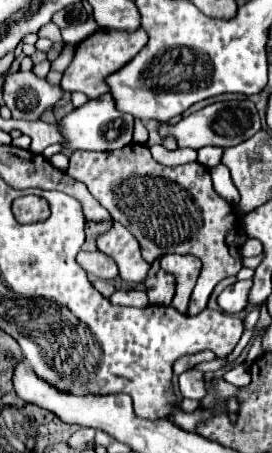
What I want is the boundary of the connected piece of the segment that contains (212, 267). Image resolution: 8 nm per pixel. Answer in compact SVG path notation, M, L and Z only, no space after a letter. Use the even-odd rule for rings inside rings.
M129 144L115 152L75 150L67 174L83 182L99 204L107 208L111 218L137 236L141 254L149 264L165 254L193 254L203 262L187 316L203 312L213 288L223 278L235 276L241 270L241 262L229 254L225 244L225 234L237 226L237 216L231 204L213 190L209 170L203 164L191 162L169 168L155 162L147 146Z

